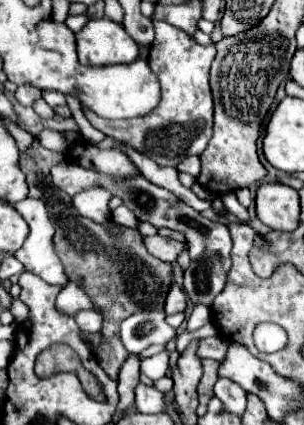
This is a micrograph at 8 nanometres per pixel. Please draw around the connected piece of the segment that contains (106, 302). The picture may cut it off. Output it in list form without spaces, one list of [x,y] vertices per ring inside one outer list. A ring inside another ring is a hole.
[[[34,137],[34,143],[28,151],[20,151],[20,159],[18,159],[22,173],[26,175],[26,181],[32,189],[32,197],[38,197],[46,203],[50,221],[56,229],[54,249],[64,265],[68,279],[78,283],[78,287],[84,289],[90,301],[104,315],[104,323],[102,323],[104,341],[96,353],[96,359],[100,367],[112,379],[116,379],[122,363],[128,357],[128,351],[126,347],[122,347],[122,341],[118,335],[120,323],[138,311],[164,311],[166,295],[174,283],[172,265],[150,255],[142,243],[142,235],[136,229],[118,225],[120,231],[114,237],[100,223],[94,223],[92,219],[78,215],[70,195],[66,195],[64,191],[58,191],[58,187],[50,183],[50,169],[60,161],[62,161],[62,155],[44,149],[38,137]]]

